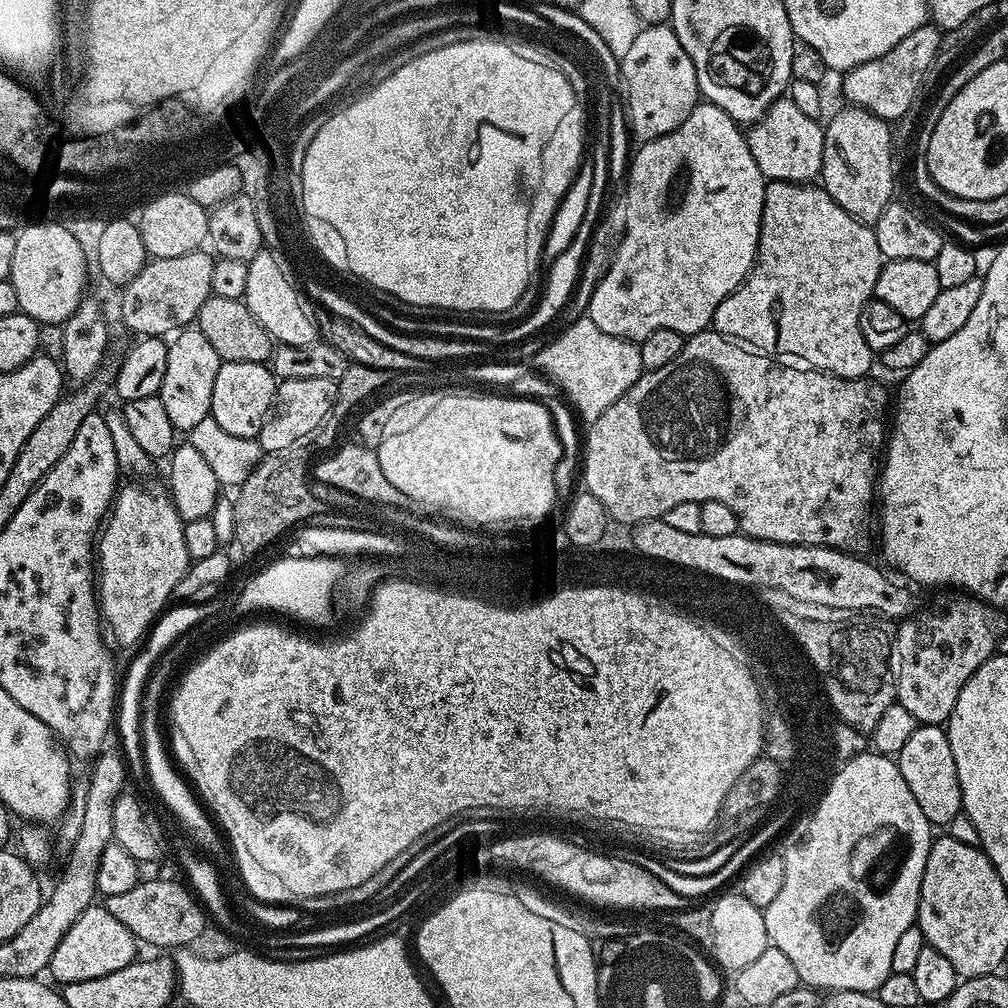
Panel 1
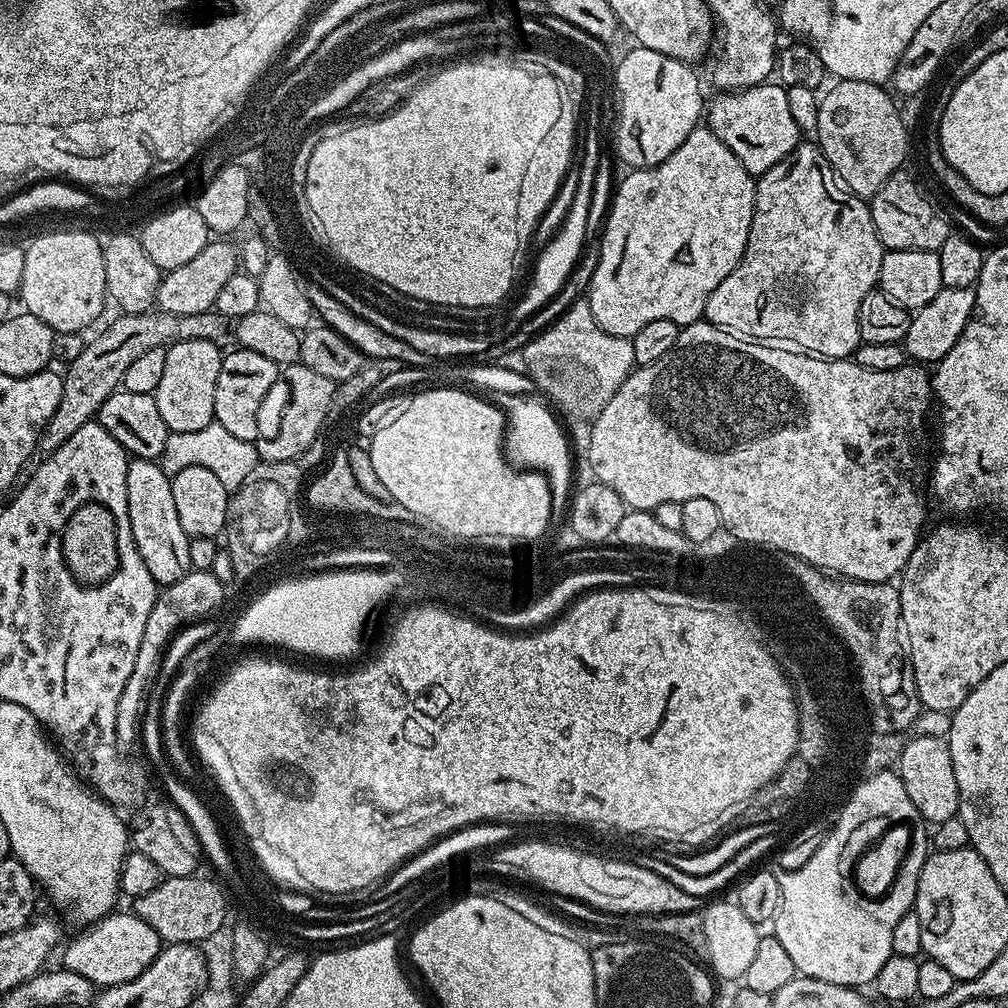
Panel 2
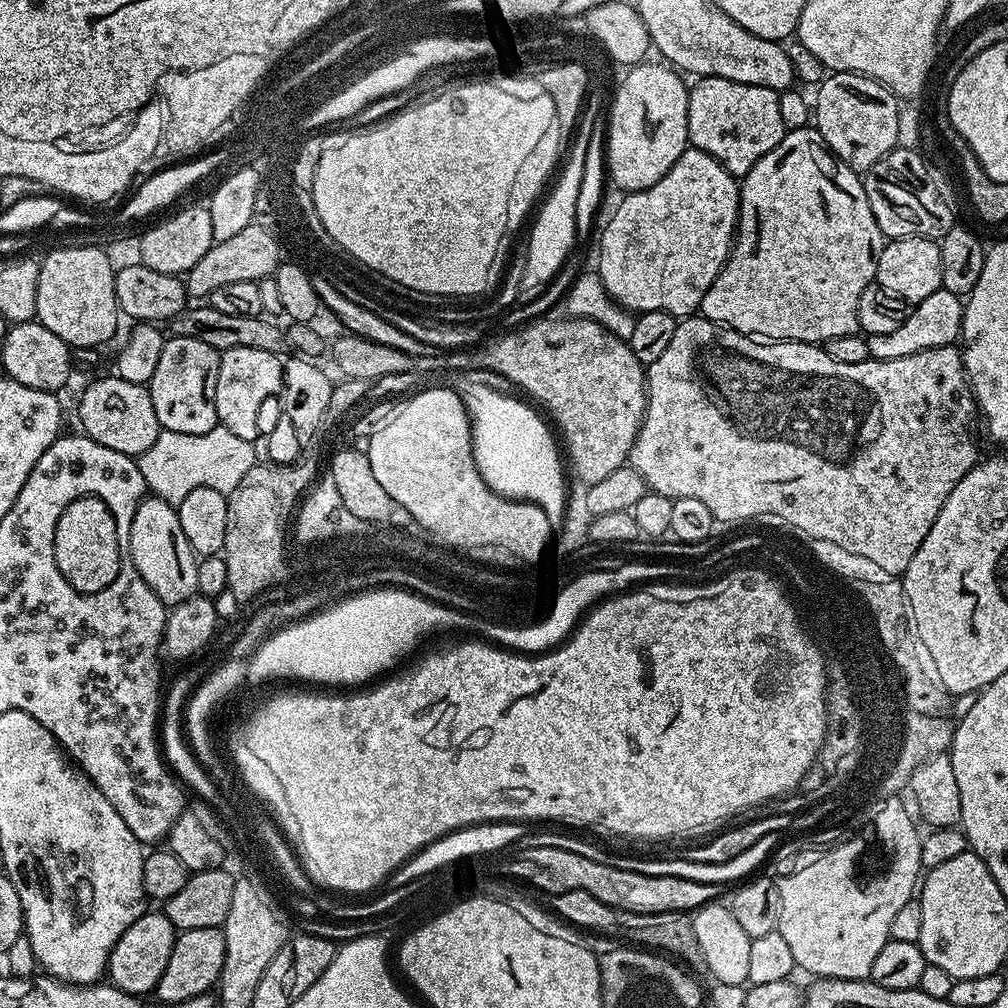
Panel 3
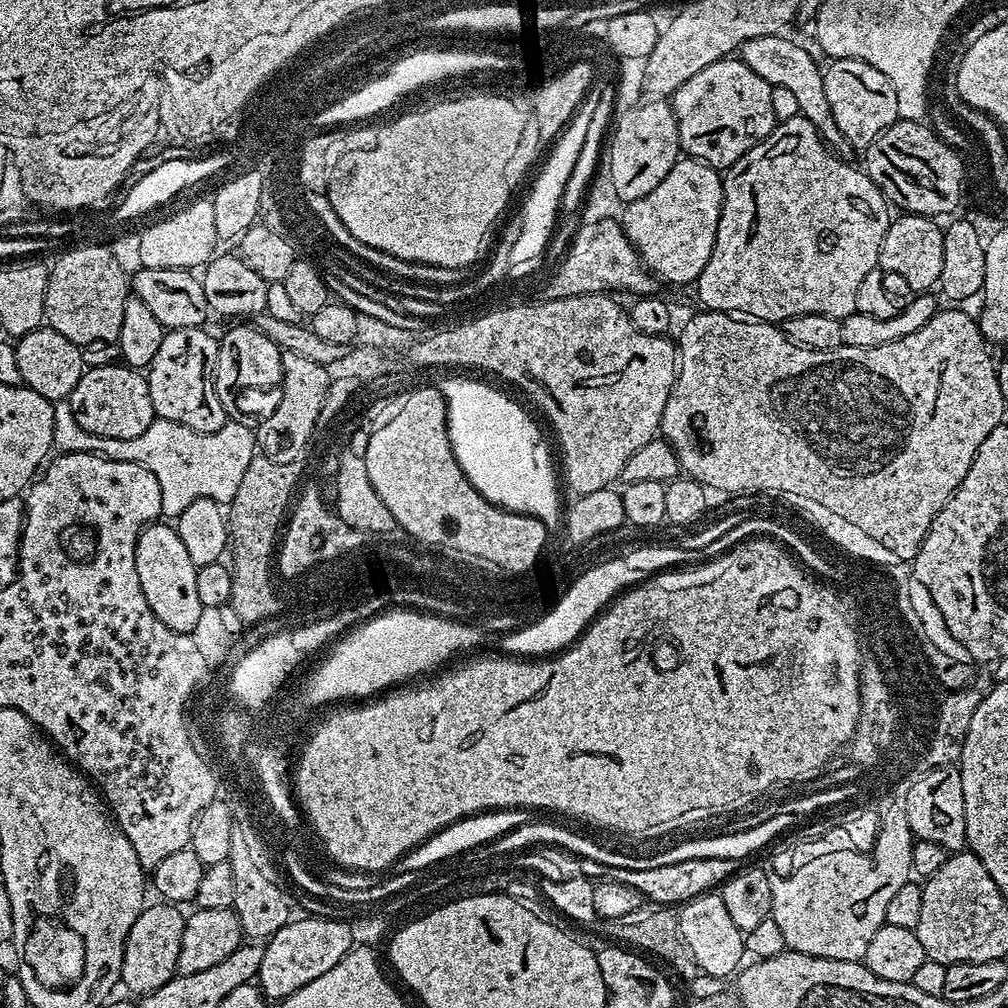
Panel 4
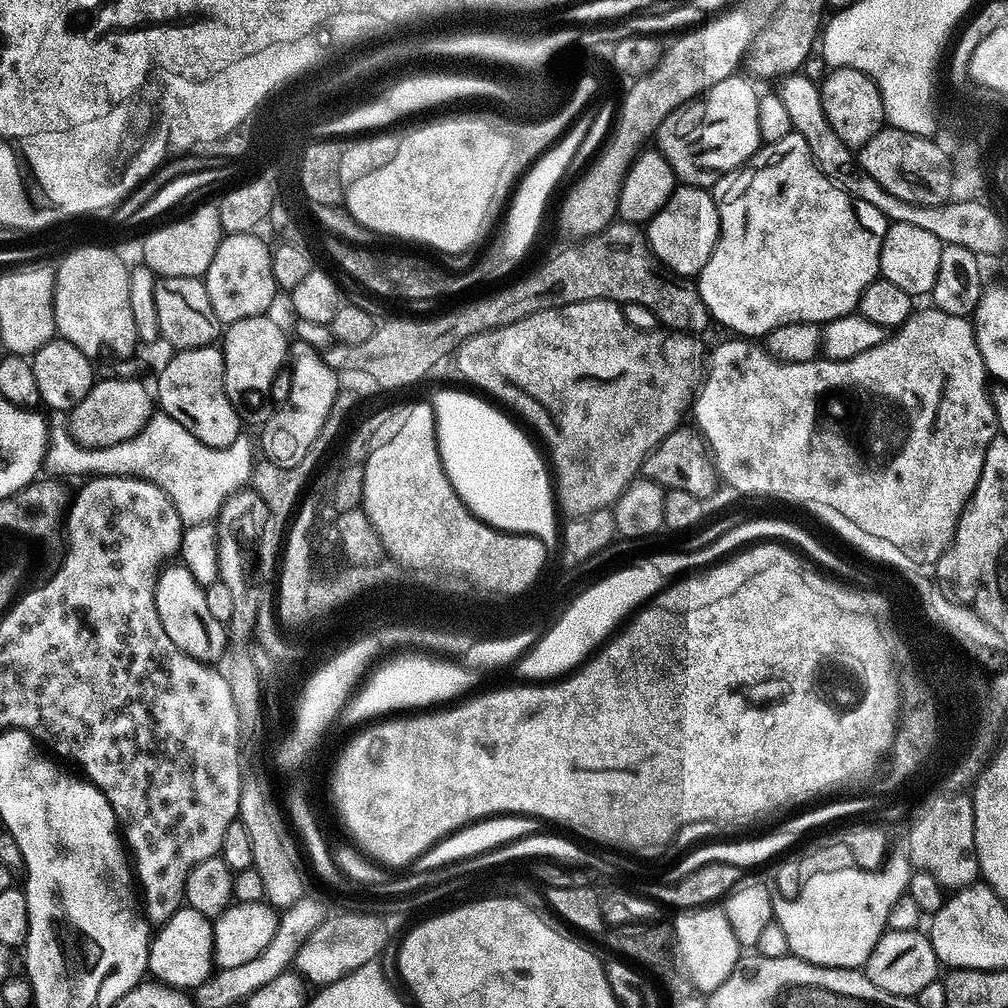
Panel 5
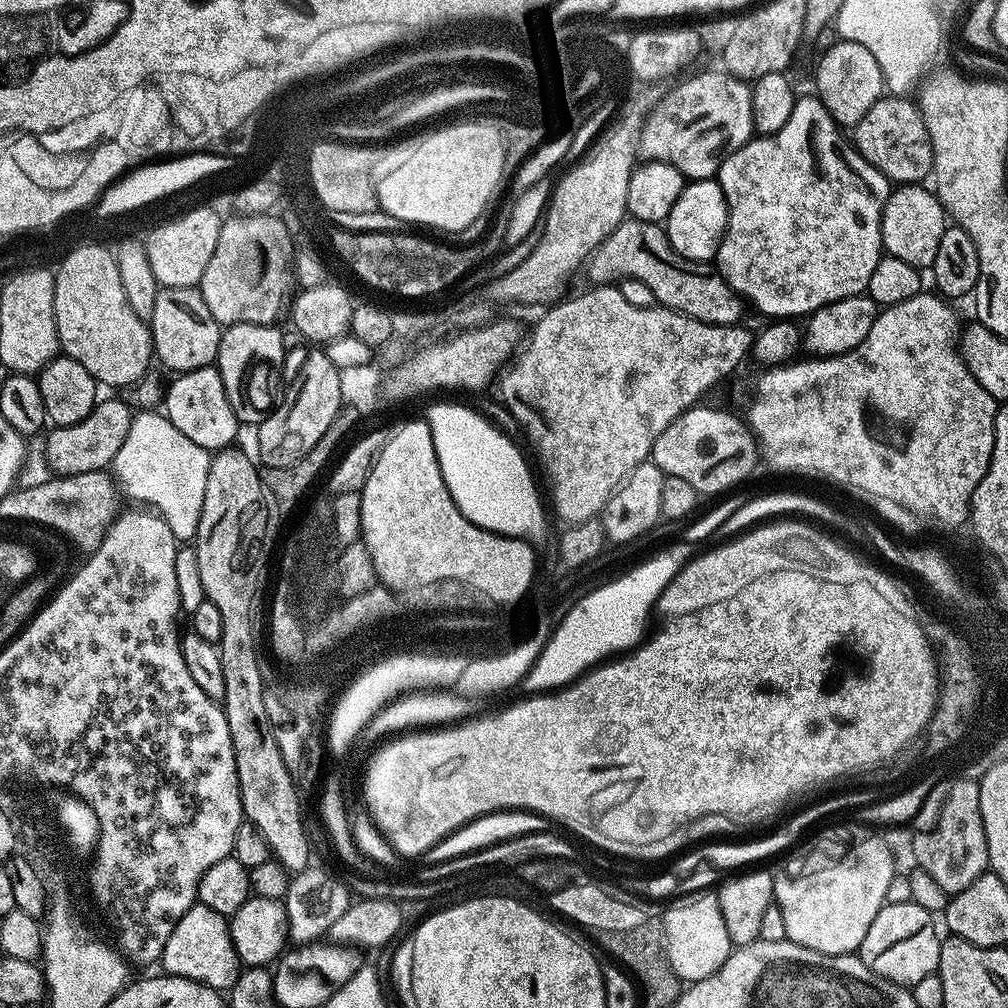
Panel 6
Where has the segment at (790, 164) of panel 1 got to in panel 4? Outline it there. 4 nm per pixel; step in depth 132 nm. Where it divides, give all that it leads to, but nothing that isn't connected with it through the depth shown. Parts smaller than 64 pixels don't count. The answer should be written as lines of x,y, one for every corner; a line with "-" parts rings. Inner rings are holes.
725,58
694,74
694,78
670,97
681,153
689,161
717,170
728,170
741,163
753,148
763,145
777,127
772,110
772,89
771,84
736,58

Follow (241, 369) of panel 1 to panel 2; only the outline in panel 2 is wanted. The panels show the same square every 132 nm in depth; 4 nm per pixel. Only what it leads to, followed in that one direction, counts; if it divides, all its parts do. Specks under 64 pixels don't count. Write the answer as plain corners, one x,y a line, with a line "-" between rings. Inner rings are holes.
237,347
235,351
224,356
222,370
218,370
218,390
214,390
214,420
215,423
226,426
226,430
230,430
234,438
255,441
261,435
260,424
256,421
260,416
260,407
276,380
278,384
282,372
277,364
270,362
270,358
254,354
254,350

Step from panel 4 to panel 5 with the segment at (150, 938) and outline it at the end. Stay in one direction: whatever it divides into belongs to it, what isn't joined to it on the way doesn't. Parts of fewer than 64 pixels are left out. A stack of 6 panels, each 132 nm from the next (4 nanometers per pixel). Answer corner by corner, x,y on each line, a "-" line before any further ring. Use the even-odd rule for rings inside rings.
182,906
166,923
159,925
160,932
151,937
148,945
148,972
159,983
169,988
195,990
205,984
214,972
212,954
212,925
209,917
198,914
198,910

